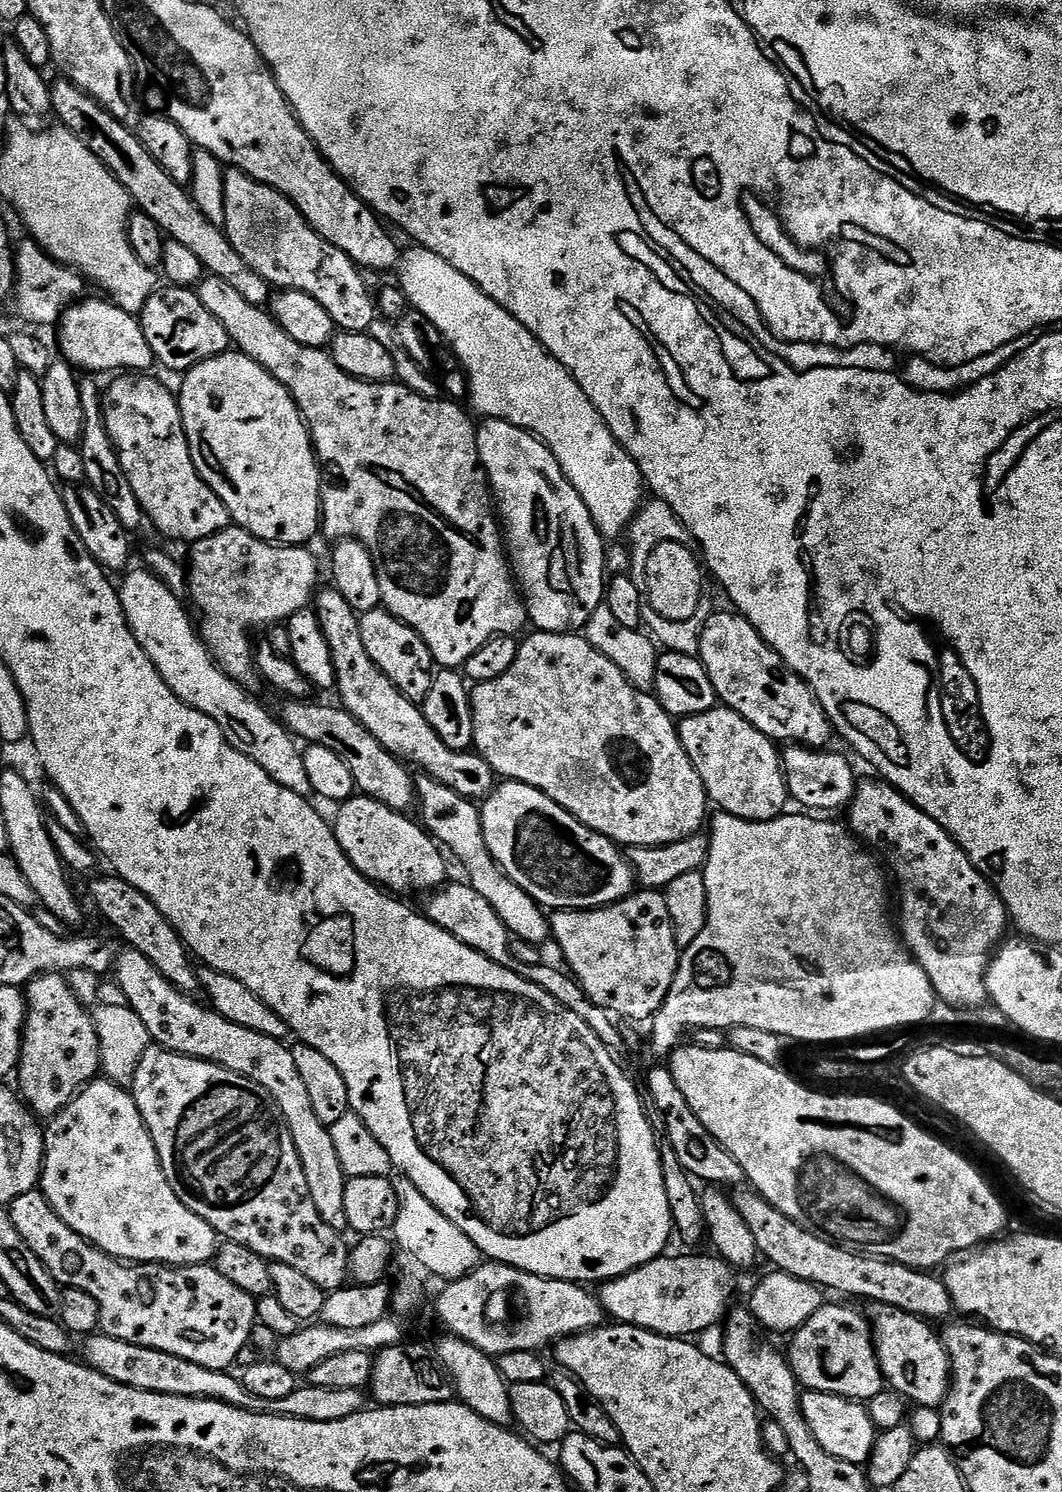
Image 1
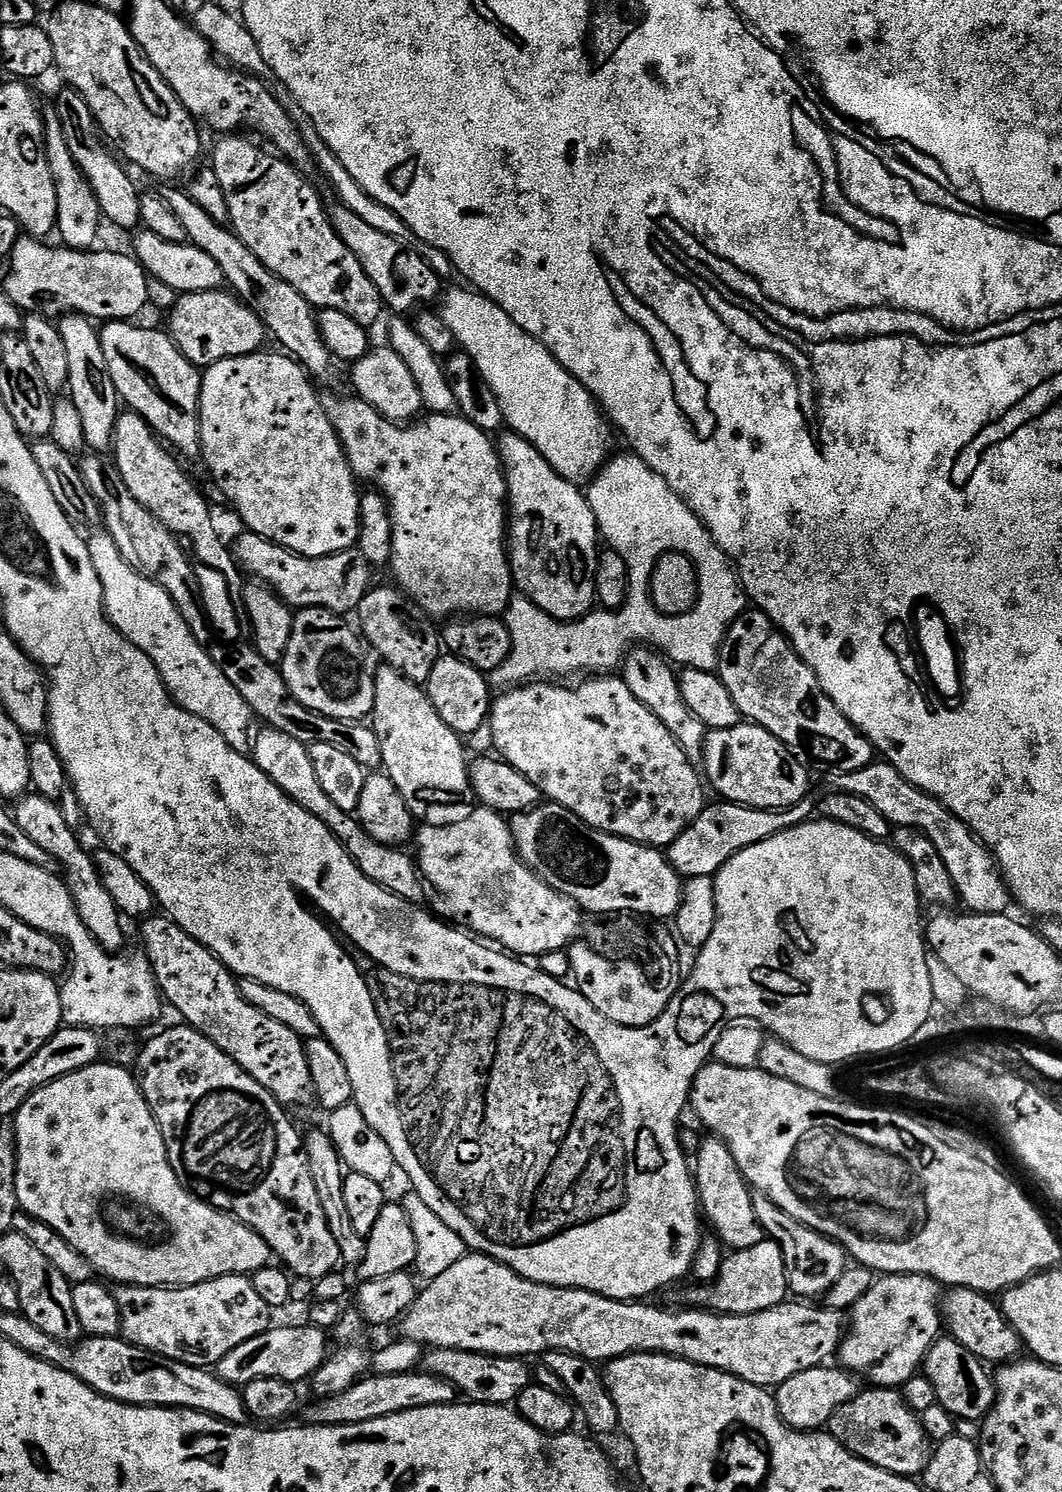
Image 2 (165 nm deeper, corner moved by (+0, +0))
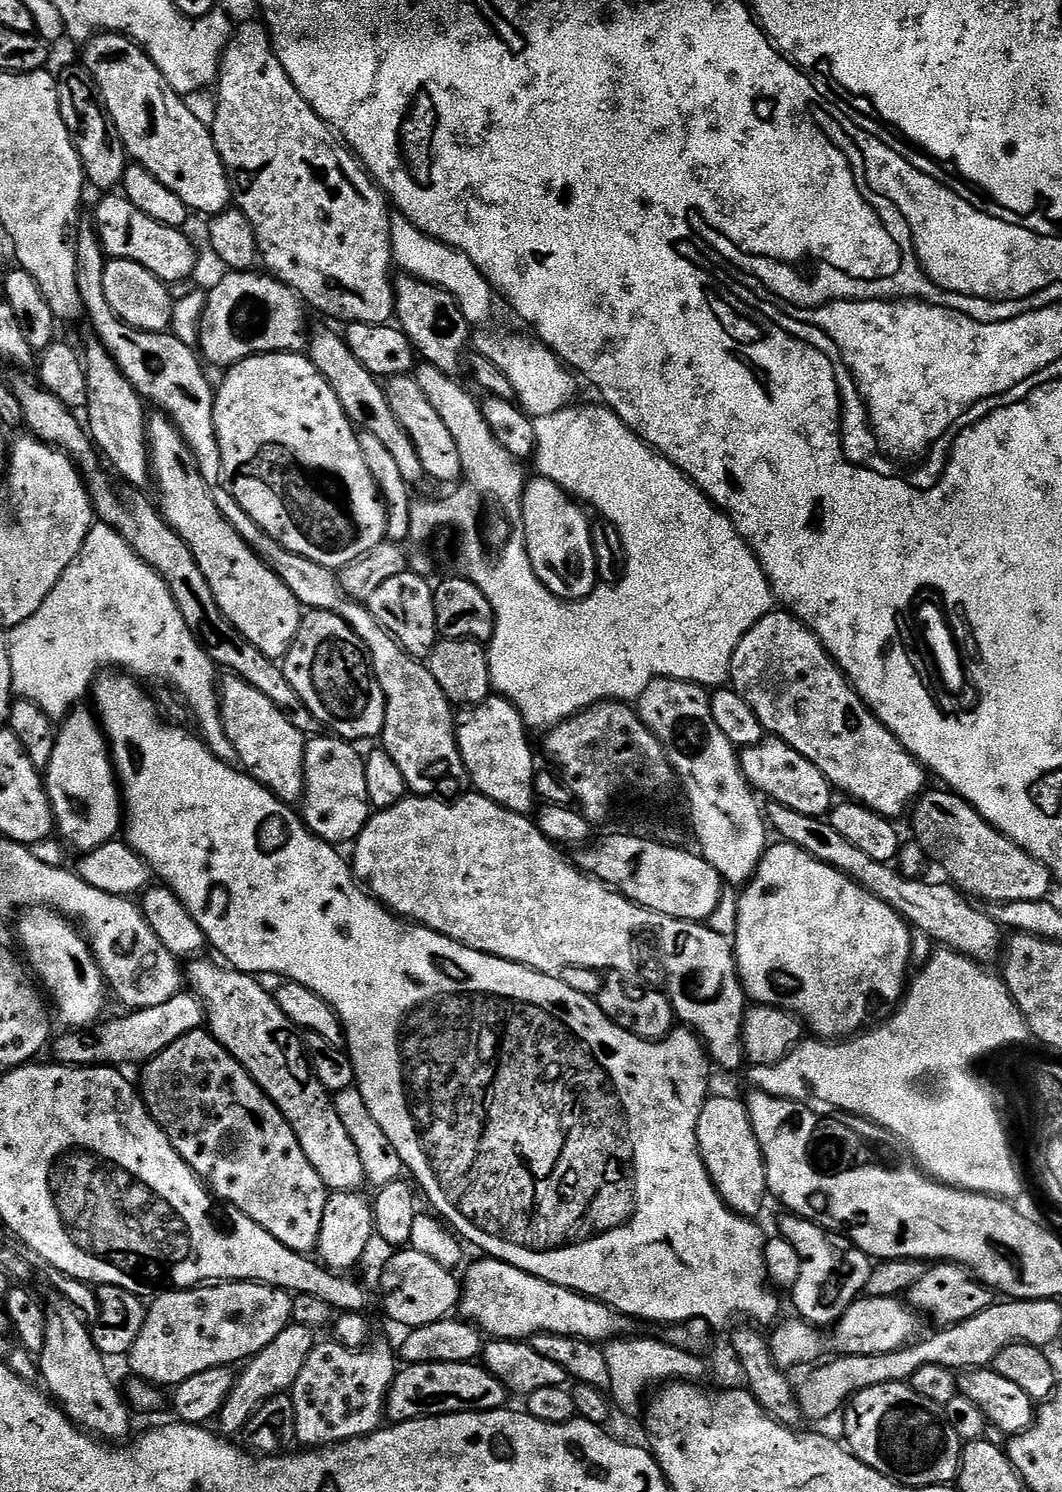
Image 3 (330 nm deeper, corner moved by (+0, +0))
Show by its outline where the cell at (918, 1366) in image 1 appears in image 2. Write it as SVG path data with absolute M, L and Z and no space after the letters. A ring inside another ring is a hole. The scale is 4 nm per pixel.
M950 1336L941 1337L932 1345L923 1362L922 1372L936 1390L937 1403L953 1419L981 1421L996 1403L995 1381L989 1369L976 1355Z

